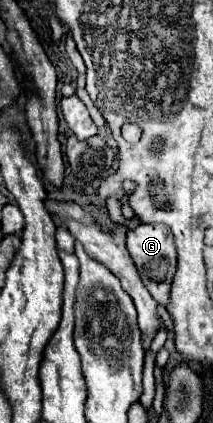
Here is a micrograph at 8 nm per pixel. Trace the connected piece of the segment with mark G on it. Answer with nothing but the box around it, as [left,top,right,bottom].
[127,224,177,306]

